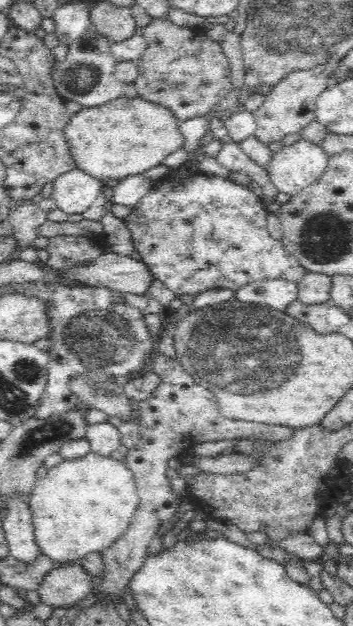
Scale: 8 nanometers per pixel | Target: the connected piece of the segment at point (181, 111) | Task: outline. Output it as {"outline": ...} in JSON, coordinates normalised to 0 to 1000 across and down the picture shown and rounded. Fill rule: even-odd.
{"outline":[[[433,29],[402,54],[416,64],[416,78],[388,96],[391,121],[380,134],[391,155],[473,173],[516,201],[567,195],[567,187],[626,165],[660,142],[649,94],[637,89],[623,65],[603,64],[584,54],[558,56],[541,43],[496,40],[479,29]]]}

